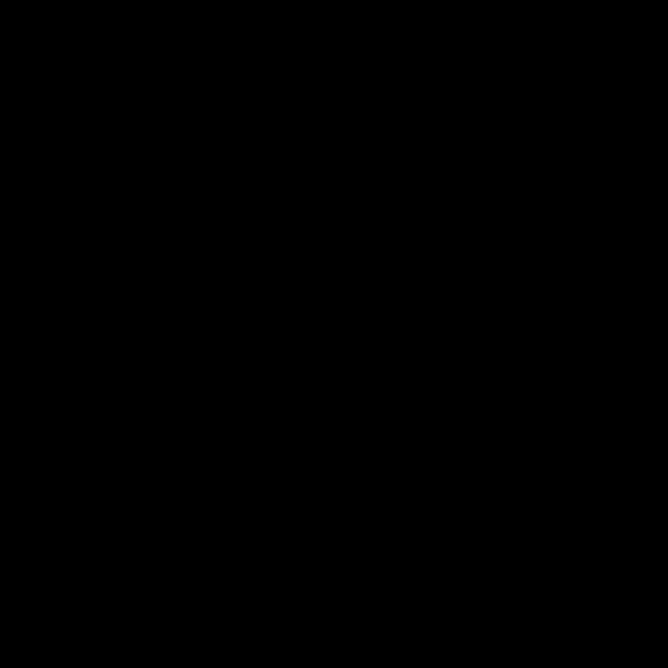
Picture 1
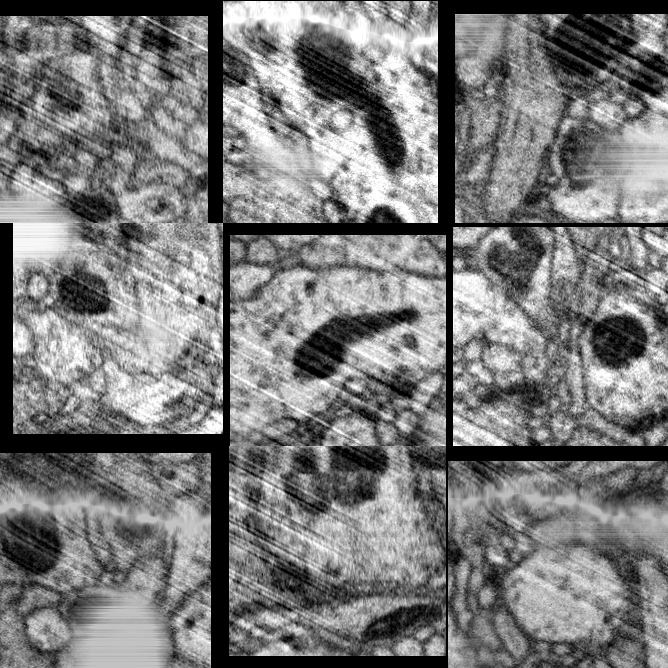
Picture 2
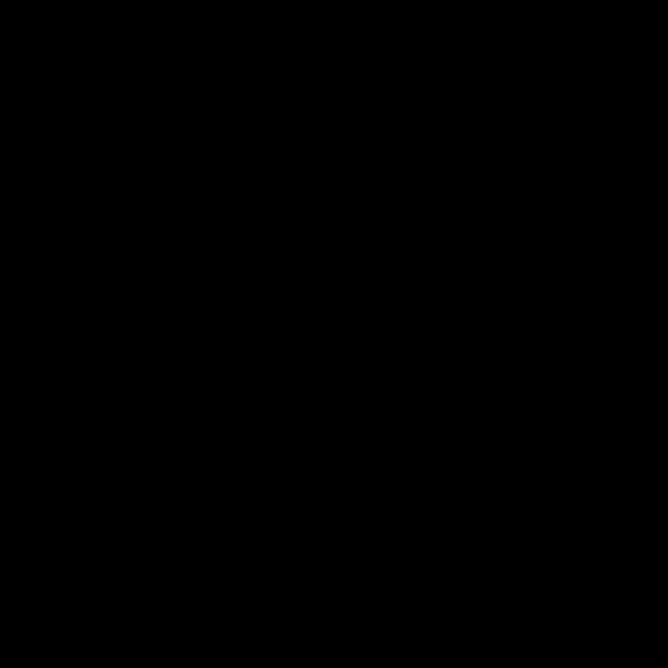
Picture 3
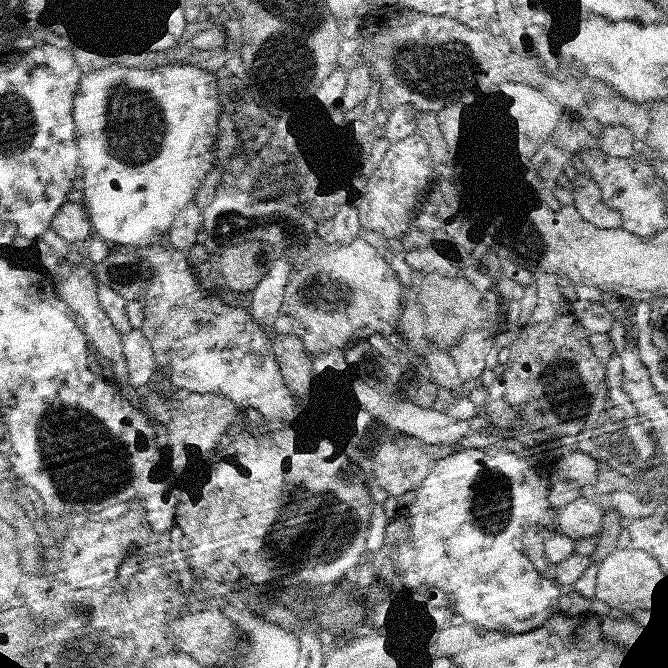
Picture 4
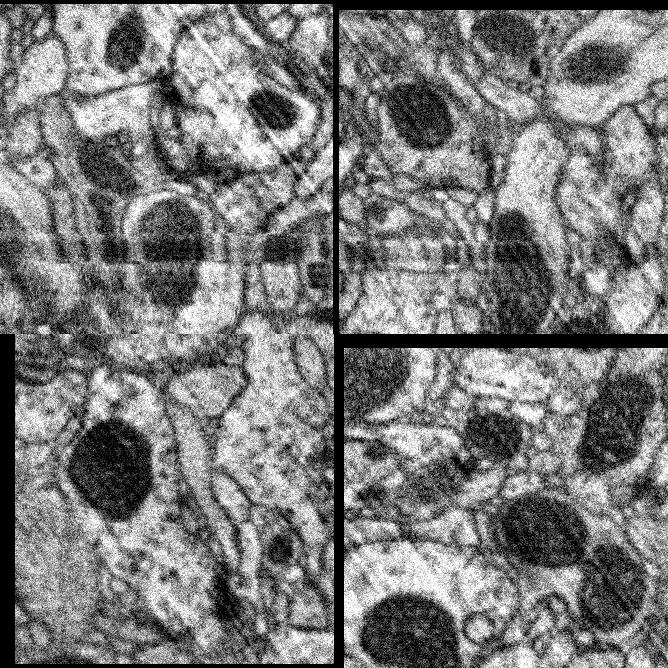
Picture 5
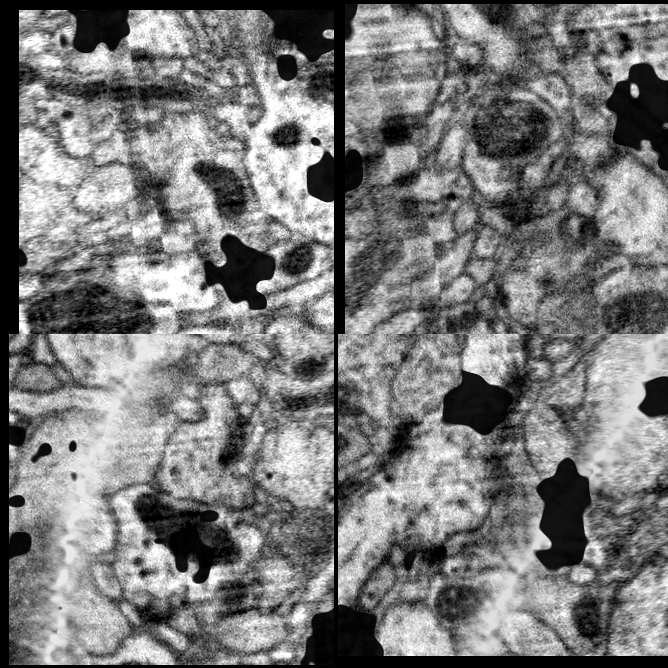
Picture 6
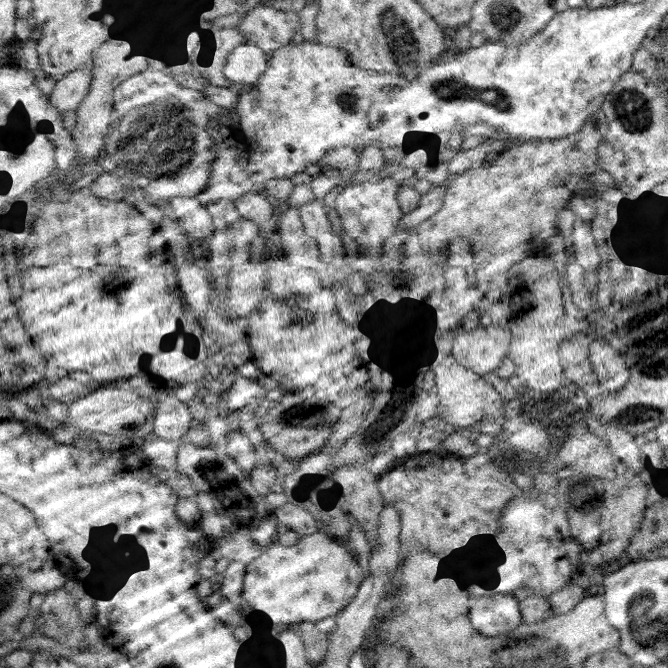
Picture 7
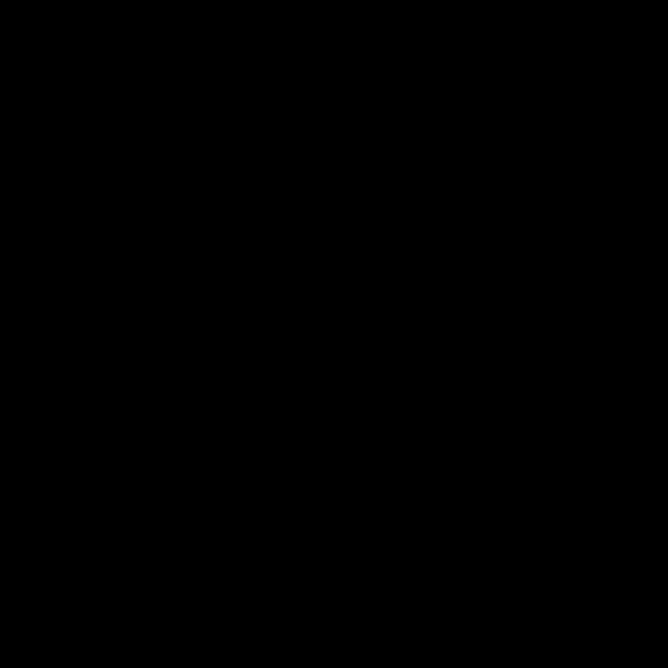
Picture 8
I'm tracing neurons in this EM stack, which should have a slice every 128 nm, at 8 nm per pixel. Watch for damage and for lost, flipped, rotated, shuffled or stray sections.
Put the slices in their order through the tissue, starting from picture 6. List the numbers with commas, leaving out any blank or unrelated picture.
6, 7, 2, 4, 5

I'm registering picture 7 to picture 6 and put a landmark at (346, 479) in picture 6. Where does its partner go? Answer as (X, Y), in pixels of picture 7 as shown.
(97, 620)

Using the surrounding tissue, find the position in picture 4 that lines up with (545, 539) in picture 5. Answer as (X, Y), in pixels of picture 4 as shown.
(280, 61)

